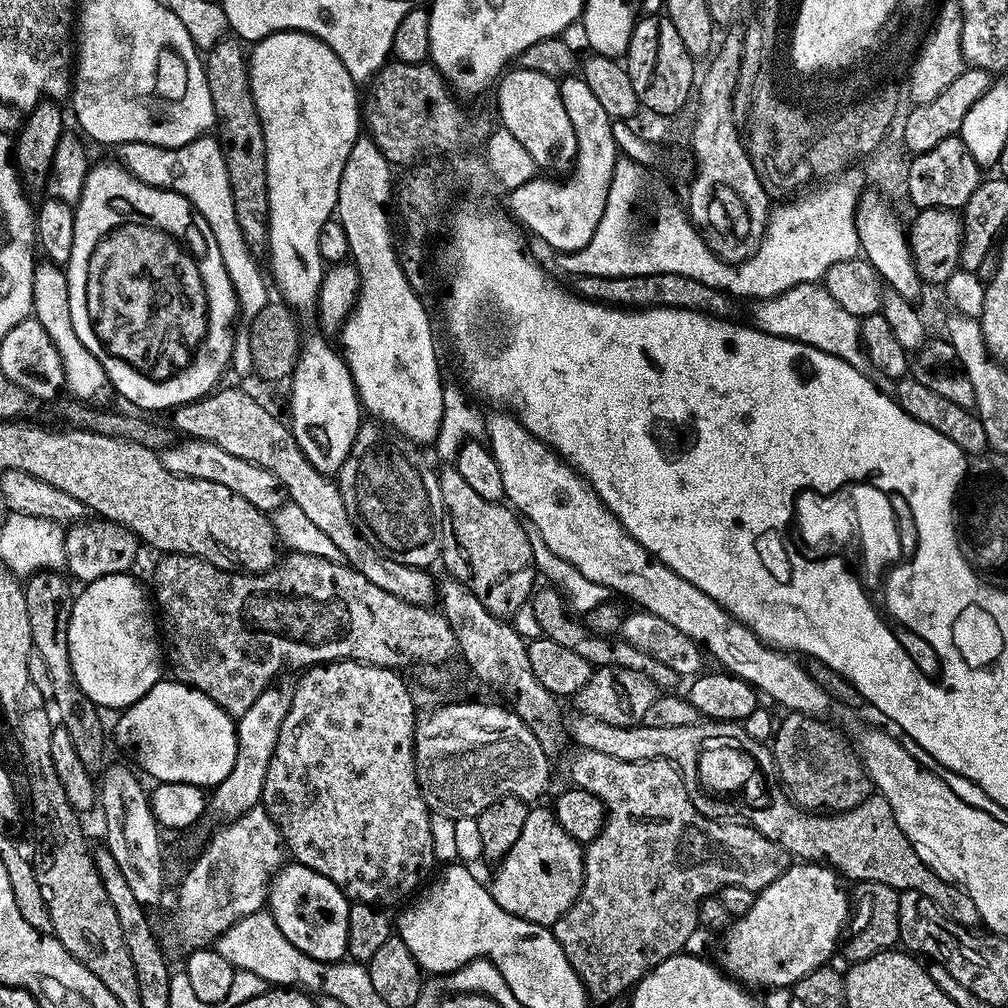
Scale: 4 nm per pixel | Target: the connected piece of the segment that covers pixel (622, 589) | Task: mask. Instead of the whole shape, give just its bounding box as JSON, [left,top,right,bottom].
[486,415,829,717]

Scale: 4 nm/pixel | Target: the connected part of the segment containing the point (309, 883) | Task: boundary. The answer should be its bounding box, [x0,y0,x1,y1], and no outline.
[270,863,352,964]

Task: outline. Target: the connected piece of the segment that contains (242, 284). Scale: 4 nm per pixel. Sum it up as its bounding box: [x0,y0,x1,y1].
[122,138,270,322]

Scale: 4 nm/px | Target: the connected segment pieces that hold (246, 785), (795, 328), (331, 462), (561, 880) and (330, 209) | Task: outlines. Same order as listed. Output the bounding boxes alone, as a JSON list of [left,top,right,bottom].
[[210,679,296,820],[752,284,873,374],[290,334,362,477],[490,807,586,926],[250,32,362,318]]

